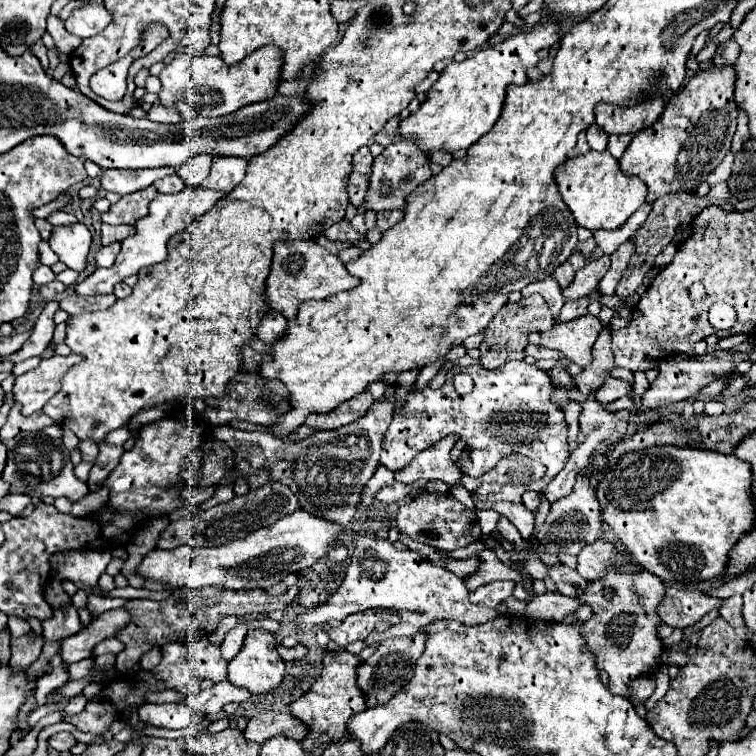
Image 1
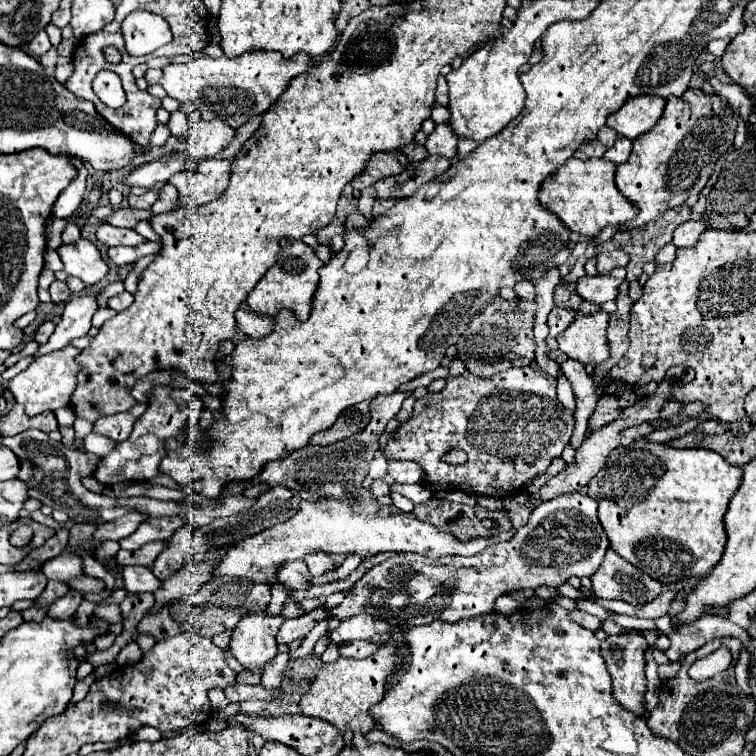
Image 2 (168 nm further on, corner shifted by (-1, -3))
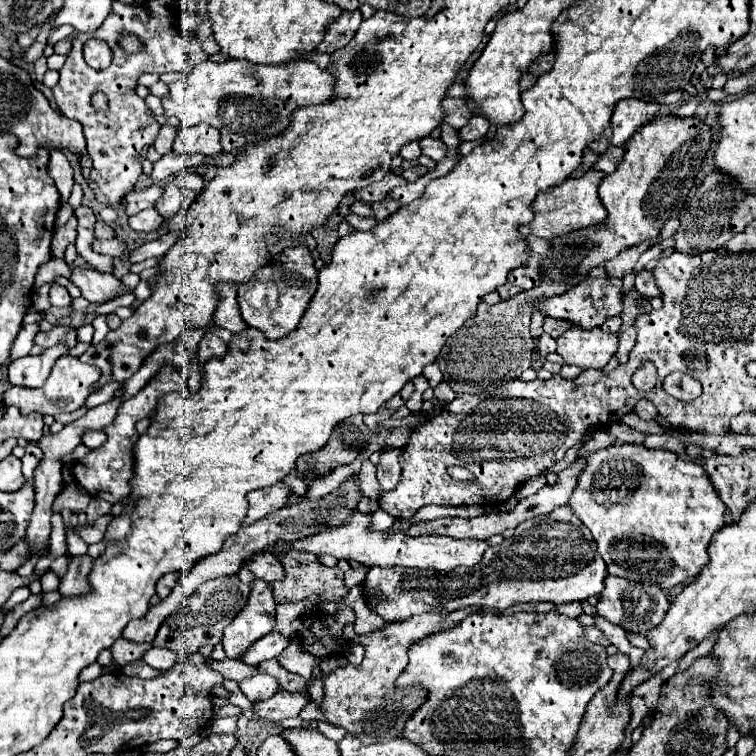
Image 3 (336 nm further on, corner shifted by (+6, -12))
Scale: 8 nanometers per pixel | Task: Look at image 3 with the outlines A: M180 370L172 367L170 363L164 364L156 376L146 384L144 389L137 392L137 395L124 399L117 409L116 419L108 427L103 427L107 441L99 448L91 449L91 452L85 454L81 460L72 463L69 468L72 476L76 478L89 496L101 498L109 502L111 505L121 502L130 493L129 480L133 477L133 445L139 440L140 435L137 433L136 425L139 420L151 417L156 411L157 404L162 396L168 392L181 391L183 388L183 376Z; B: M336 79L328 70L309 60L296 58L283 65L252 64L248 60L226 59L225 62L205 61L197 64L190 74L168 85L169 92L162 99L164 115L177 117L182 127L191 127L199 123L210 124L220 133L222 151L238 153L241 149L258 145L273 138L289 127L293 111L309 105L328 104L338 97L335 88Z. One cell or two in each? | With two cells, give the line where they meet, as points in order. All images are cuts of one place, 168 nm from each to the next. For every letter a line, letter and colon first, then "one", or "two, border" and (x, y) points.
A: one
B: one

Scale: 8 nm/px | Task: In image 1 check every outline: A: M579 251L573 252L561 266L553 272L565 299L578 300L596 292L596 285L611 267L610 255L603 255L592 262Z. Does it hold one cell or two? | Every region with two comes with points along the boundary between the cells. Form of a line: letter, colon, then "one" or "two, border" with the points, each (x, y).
A: two, border (588, 262), (574, 274), (570, 284), (562, 289)

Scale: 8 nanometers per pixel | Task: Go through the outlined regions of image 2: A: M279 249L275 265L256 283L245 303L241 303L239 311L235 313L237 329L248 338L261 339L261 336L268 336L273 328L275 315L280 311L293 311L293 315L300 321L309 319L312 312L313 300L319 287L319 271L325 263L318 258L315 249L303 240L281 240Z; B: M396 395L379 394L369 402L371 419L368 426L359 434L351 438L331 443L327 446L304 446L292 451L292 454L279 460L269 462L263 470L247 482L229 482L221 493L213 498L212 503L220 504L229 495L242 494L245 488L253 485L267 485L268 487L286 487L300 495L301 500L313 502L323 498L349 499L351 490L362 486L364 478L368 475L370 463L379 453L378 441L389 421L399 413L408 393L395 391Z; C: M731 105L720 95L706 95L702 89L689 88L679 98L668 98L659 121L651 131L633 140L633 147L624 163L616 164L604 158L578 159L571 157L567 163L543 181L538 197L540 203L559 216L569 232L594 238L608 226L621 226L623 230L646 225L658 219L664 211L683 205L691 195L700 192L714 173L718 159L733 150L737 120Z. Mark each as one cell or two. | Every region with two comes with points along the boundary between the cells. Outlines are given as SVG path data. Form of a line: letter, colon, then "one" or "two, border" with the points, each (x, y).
A: two, border (245, 301), (257, 313), (267, 313), (274, 316)
B: one
C: two, border (617, 164), (614, 173), (614, 184), (636, 208), (635, 215), (622, 227)

